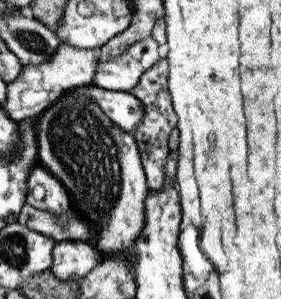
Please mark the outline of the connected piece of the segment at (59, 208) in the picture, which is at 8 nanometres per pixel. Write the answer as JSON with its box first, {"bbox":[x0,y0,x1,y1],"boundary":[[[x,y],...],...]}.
{"bbox":[26,164,71,215],"boundary":[[[40,164],[34,166],[28,176],[26,202],[54,215],[65,215],[71,207],[70,195],[63,183]]]}

